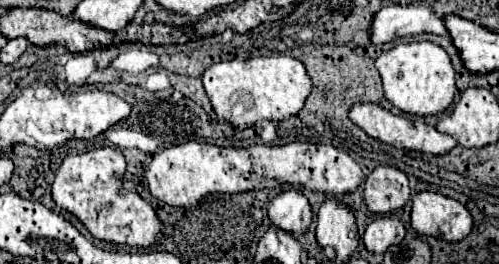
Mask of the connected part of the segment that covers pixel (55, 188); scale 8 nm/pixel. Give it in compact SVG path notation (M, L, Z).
M101 147L81 155L65 157L51 185L53 201L57 207L73 213L99 241L129 247L149 247L153 245L153 233L163 231L163 223L159 223L155 209L143 201L141 195L121 193L123 173L125 157L113 147Z

